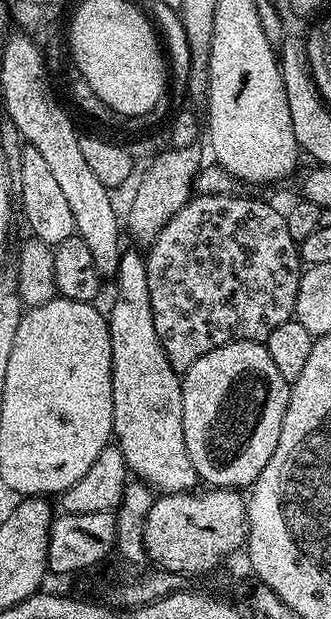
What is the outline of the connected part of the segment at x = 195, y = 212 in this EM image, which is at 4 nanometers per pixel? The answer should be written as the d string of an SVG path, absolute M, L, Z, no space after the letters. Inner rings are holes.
M239 193L229 195L203 195L197 194L188 200L170 221L158 233L158 237L147 248L148 280L150 281L150 309L154 313L154 330L158 333L158 341L162 341L162 349L170 361L170 365L177 373L183 373L198 361L210 349L218 349L227 343L264 343L286 320L293 318L296 313L296 298L298 297L298 285L302 274L302 260L298 240L290 237L288 221L283 210L271 207L260 199L243 199Z

